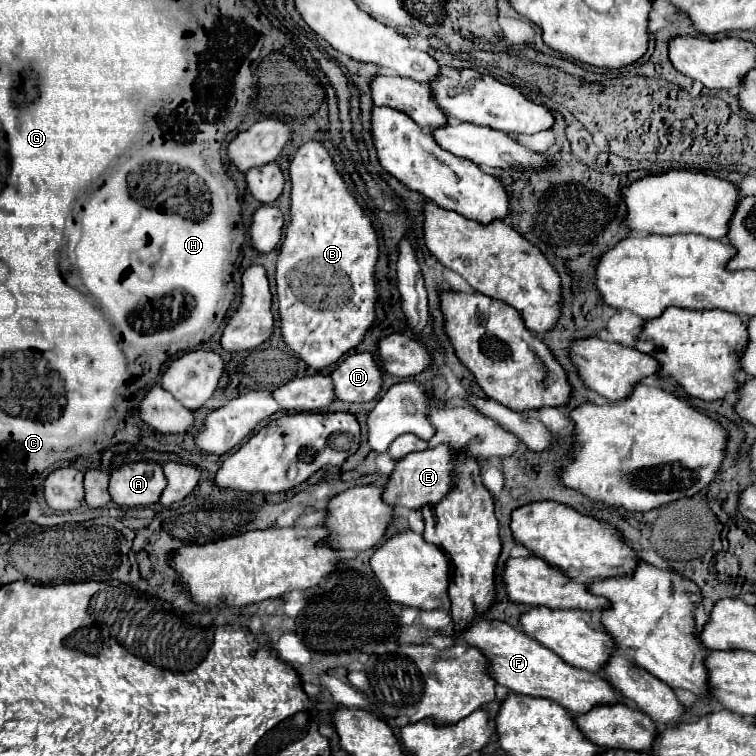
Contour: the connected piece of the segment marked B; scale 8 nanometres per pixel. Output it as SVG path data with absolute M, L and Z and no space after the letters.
M304 143L296 151L290 161L290 183L290 223L284 231L276 263L280 335L296 357L320 371L322 367L336 365L348 349L356 347L376 319L374 303L378 295L374 287L374 265L378 259L378 237L370 219L346 189L332 157L320 143Z

